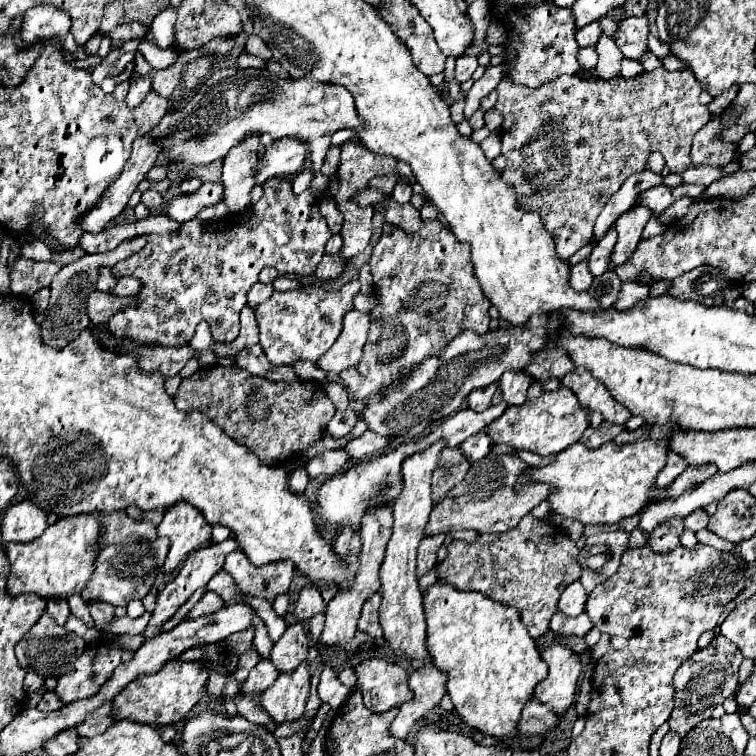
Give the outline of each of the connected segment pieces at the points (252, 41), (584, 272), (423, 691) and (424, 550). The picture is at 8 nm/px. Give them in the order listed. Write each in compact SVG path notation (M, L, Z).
M250 36L248 40L246 40L246 52L248 54L254 54L254 56L258 56L258 58L264 58L264 60L270 60L272 58L272 52L270 52L270 48L262 42L262 38L258 38L258 36Z
M586 260L570 268L570 286L576 292L586 292L590 284L592 284L592 274L588 270L588 262Z
M428 662L422 670L414 670L410 674L410 690L414 690L414 698L400 706L398 716L390 724L390 734L402 740L408 736L408 730L416 724L416 720L442 700L446 694L446 674Z
M444 536L422 538L418 546L418 570L416 570L418 578L422 578L426 572L430 572L436 566L436 552L442 546L442 542L444 542Z

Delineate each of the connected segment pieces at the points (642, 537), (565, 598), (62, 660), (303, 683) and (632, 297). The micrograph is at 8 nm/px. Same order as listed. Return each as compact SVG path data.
M634 528L630 532L630 538L628 538L628 546L630 548L640 548L640 546L646 546L648 544L648 534L642 534L642 530Z
M572 582L562 592L560 602L558 602L558 610L564 612L564 614L568 614L568 616L578 616L578 614L584 612L586 600L588 600L588 594L586 594L584 586L580 582Z
M44 612L42 618L16 644L16 658L26 672L34 672L42 678L50 678L50 676L60 678L62 674L66 674L66 670L70 670L70 666L76 662L78 654L82 654L84 648L86 648L84 638L68 632L64 626L58 626L54 618L48 612Z
M300 664L294 672L284 672L262 694L262 708L274 718L274 722L296 722L302 718L306 700L310 694L308 664Z
M624 282L620 292L618 292L618 300L614 306L618 306L618 310L628 310L632 308L638 300L648 298L648 286L642 286L638 282Z

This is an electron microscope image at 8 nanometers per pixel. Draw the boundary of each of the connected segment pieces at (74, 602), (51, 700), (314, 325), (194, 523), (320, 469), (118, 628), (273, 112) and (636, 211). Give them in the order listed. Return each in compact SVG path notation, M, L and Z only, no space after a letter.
M70 596L68 598L68 604L70 604L70 610L76 618L80 618L84 624L88 624L92 628L92 618L90 618L90 612L88 612L88 604L80 598L80 596Z
M48 690L48 692L44 694L44 698L42 698L42 702L38 704L38 710L48 712L48 710L58 710L58 708L62 708L62 706L64 706L64 702L58 702L58 696L56 696L52 690Z
M354 278L338 292L326 292L316 286L294 288L288 292L274 292L264 304L256 306L256 320L260 324L260 346L274 366L292 366L298 360L316 362L342 332L344 316L354 308L352 298L360 292L360 280Z
M176 502L170 510L166 510L164 520L158 526L158 534L170 538L170 552L164 562L164 572L172 572L194 550L212 538L212 526L206 524L200 510L194 510L188 502Z
M324 450L316 458L308 460L304 464L304 468L306 468L310 478L334 476L334 474L338 474L344 468L346 462L348 462L348 454L344 450Z
M144 612L140 618L130 618L130 616L124 616L124 618L116 618L112 620L106 628L100 630L100 634L144 634L146 626L150 622L150 612Z
M222 68L204 80L192 100L168 112L162 122L150 132L160 142L164 140L164 156L168 162L184 162L194 166L210 164L224 158L228 150L248 132L270 134L278 138L298 138L310 146L314 179L310 188L318 198L326 195L329 177L320 172L324 156L330 148L332 134L342 128L358 128L362 120L354 110L354 98L348 90L334 84L302 80L284 80L268 70Z
M636 206L628 212L624 212L614 228L618 232L618 242L614 246L614 254L610 258L610 266L620 266L622 262L626 262L630 258L630 254L634 254L640 238L642 238L642 230L646 226L646 222L652 218L652 212L646 206Z

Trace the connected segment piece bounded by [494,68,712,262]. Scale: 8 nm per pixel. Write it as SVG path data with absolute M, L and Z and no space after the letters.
M656 68L642 72L634 78L616 76L612 80L562 76L542 88L526 88L512 80L502 80L496 88L498 102L494 110L502 114L502 154L506 156L506 168L502 178L508 186L514 186L518 204L524 210L538 210L546 230L552 234L558 256L568 262L582 246L594 236L594 222L608 198L620 190L624 180L636 172L646 170L652 152L662 152L670 160L670 172L680 174L690 166L690 146L694 134L712 118L698 96L702 86L690 70L670 72Z

